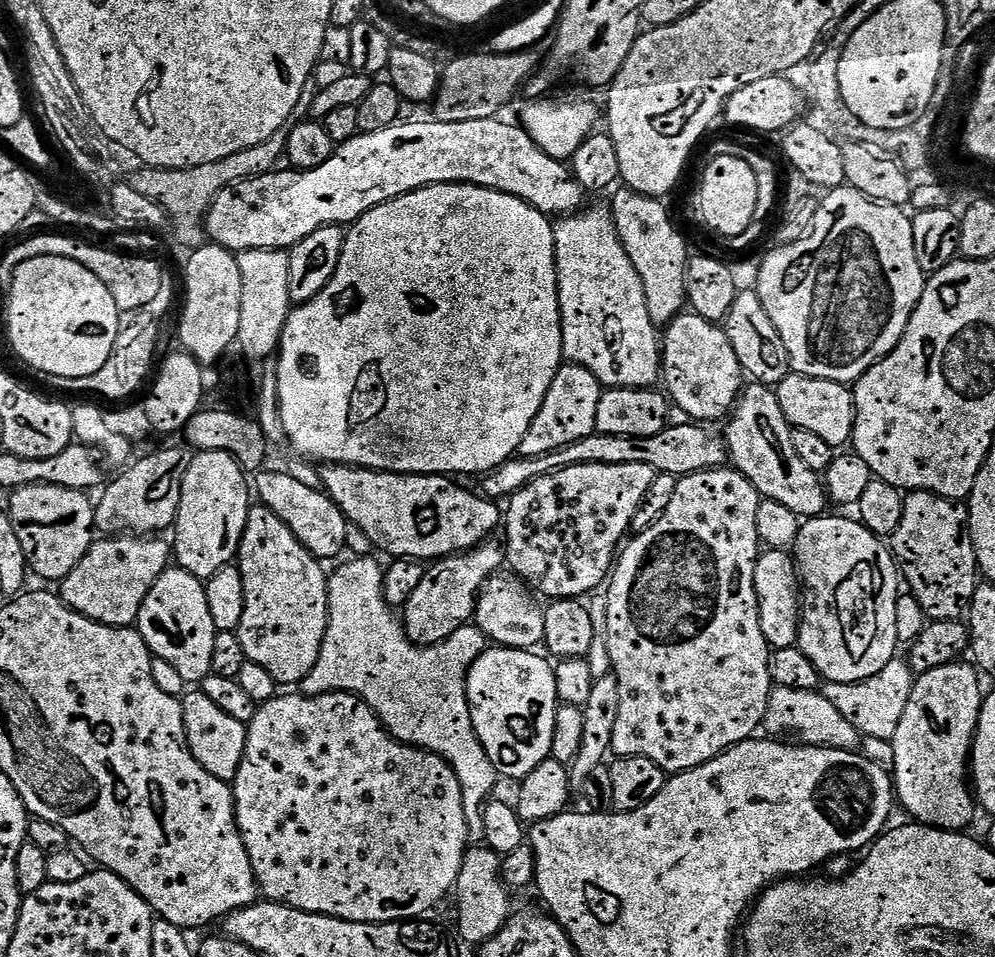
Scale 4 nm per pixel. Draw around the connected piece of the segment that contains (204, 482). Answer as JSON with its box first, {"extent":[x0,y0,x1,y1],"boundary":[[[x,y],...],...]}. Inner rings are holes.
{"extent":[174,452,250,582],"boundary":[[[196,452],[182,478],[174,525],[174,560],[199,580],[207,582],[237,559],[250,501],[250,480],[240,463],[225,452]]]}

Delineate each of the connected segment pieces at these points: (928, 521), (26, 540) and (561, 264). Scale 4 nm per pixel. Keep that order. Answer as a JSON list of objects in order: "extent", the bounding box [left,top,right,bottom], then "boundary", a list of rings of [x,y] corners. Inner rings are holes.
[{"extent":[890,491,978,621],"boundary":[[[909,491],[904,496],[901,521],[890,537],[890,551],[903,583],[912,587],[909,588],[911,595],[918,598],[929,621],[959,620],[965,615],[978,587],[978,569],[972,536],[968,533],[966,512],[957,501],[935,496],[932,492]]]},{"extent":[6,484,96,582],"boundary":[[[35,484],[25,488],[17,488],[11,493],[8,500],[6,516],[13,523],[14,533],[18,536],[19,545],[25,555],[25,562],[34,577],[41,576],[44,580],[59,582],[67,578],[70,570],[86,558],[86,550],[94,543],[94,529],[96,527],[96,513],[93,501],[87,500],[84,492],[62,486],[50,486],[49,484]]]},{"extent":[552,207,662,389],"boundary":[[[585,207],[575,214],[557,219],[552,233],[556,251],[556,289],[560,299],[563,359],[590,370],[590,374],[594,374],[605,389],[656,388],[662,376],[662,340],[657,325],[650,322],[642,278],[638,278],[638,270],[634,270],[618,238],[611,211],[607,207]]]}]

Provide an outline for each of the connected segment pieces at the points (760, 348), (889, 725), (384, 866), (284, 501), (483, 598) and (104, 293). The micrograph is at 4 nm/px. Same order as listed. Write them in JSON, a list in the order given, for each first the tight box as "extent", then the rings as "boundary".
[{"extent":[726,290,792,386],"boundary":[[[755,290],[737,291],[734,306],[730,306],[726,331],[730,346],[734,346],[734,354],[738,354],[740,369],[749,381],[775,386],[790,374],[792,363],[786,354],[786,346]]]},{"extent":[823,658,914,741],"boundary":[[[897,658],[892,660],[874,678],[866,678],[862,682],[853,684],[829,684],[823,685],[824,697],[838,709],[838,714],[854,726],[861,737],[872,740],[891,741],[892,736],[898,730],[898,722],[902,722],[902,714],[906,710],[906,702],[910,702],[910,694],[914,683],[914,673],[907,659]]]},{"extent":[231,692,470,924],"boundary":[[[327,692],[321,696],[305,696],[295,694],[296,696],[284,696],[278,694],[272,700],[259,705],[254,714],[254,718],[248,723],[248,737],[246,738],[246,750],[242,754],[242,762],[236,771],[235,780],[231,781],[232,796],[236,800],[236,821],[238,830],[242,834],[242,842],[246,846],[246,854],[250,858],[250,866],[256,875],[256,882],[261,893],[264,892],[269,901],[282,902],[291,908],[297,908],[303,912],[316,912],[320,916],[337,916],[340,920],[349,920],[355,924],[393,924],[396,920],[415,920],[423,917],[423,912],[428,912],[444,895],[451,893],[456,886],[456,879],[460,873],[460,866],[464,861],[464,854],[470,847],[468,835],[470,829],[466,822],[464,813],[464,799],[462,798],[462,789],[454,770],[440,756],[435,756],[432,752],[425,752],[423,748],[416,748],[412,744],[405,744],[404,741],[393,738],[388,729],[381,724],[380,719],[370,710],[370,706],[365,700],[358,699],[349,692]]]},{"extent":[252,469,349,562],"boundary":[[[261,469],[255,473],[252,484],[255,495],[257,492],[260,498],[259,503],[286,523],[291,533],[302,542],[309,555],[326,562],[326,559],[334,558],[341,551],[345,551],[349,523],[326,492],[305,487],[283,469]]]},{"extent":[473,574,545,649],"boundary":[[[498,574],[484,584],[473,612],[475,627],[499,647],[535,649],[543,643],[545,636],[544,608],[522,580],[504,575]]]},{"extent":[8,256,122,382],"boundary":[[[39,256],[11,269],[8,340],[32,368],[60,380],[83,382],[110,358],[122,323],[122,309],[93,272],[70,258]]]}]

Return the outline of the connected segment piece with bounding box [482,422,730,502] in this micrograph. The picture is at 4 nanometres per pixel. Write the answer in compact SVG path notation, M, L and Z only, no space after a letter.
M683 422L684 424L669 423L658 434L650 434L650 438L630 438L629 436L615 436L614 434L602 434L594 431L591 436L582 438L562 450L554 450L545 456L521 456L508 460L502 466L498 466L494 471L487 473L483 477L484 488L483 495L490 500L497 502L510 498L522 486L526 486L534 478L542 478L551 472L557 472L560 468L569 468L575 464L605 464L606 466L622 466L626 462L638 462L642 466L650 466L657 474L662 476L693 476L696 472L709 472L715 468L725 467L729 463L730 457L723 439L720 440L712 432L707 432L707 427L701 426L696 422Z

